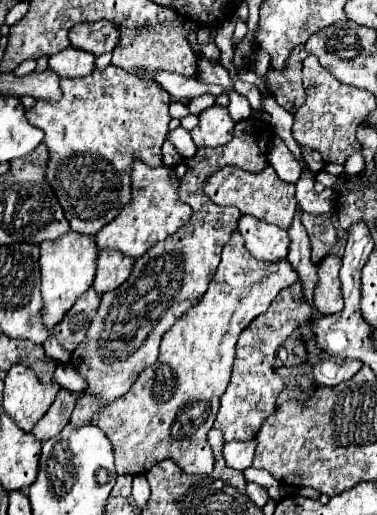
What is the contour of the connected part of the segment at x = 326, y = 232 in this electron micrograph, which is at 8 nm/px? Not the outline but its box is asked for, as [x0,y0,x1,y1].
[300,213,336,265]

